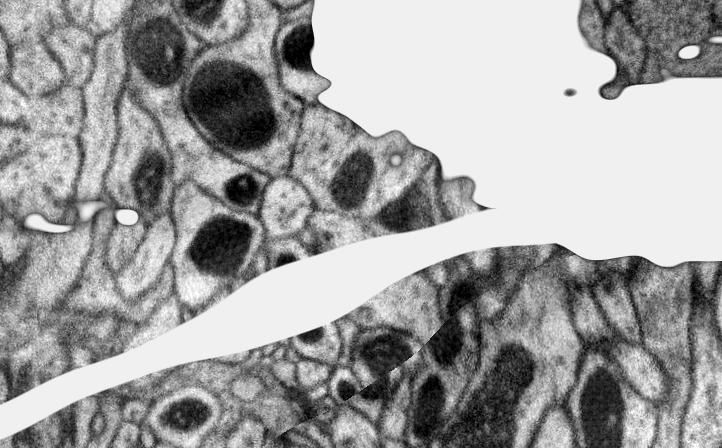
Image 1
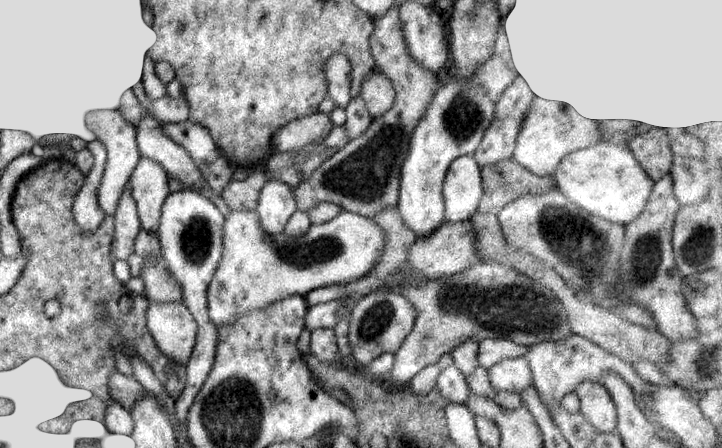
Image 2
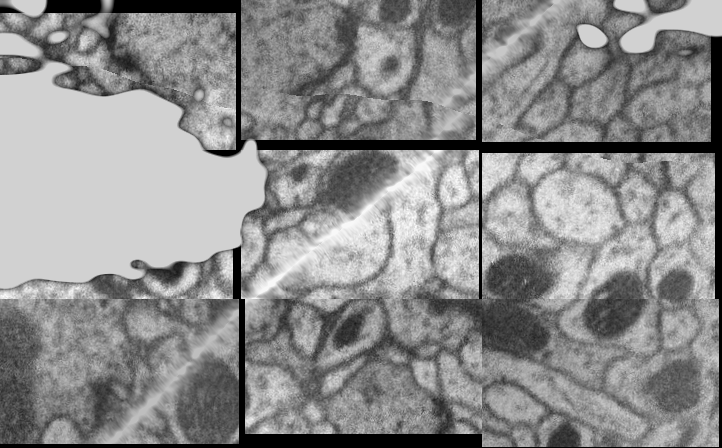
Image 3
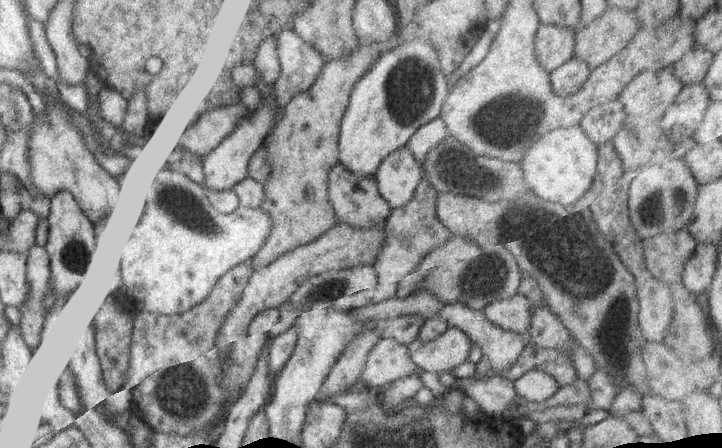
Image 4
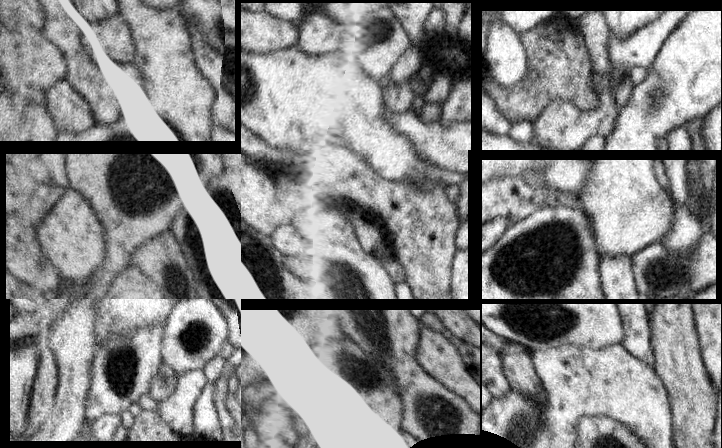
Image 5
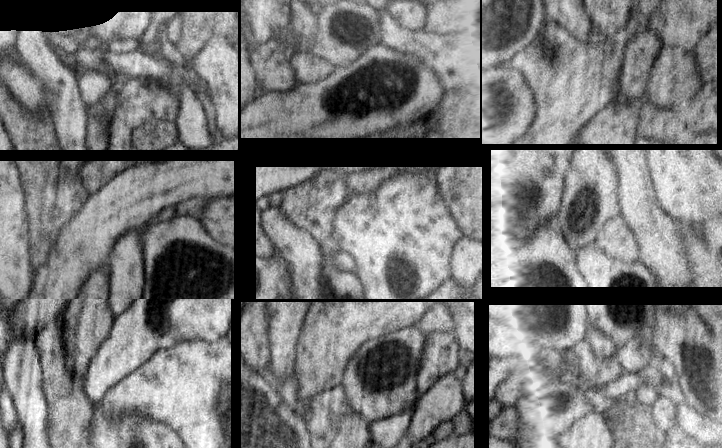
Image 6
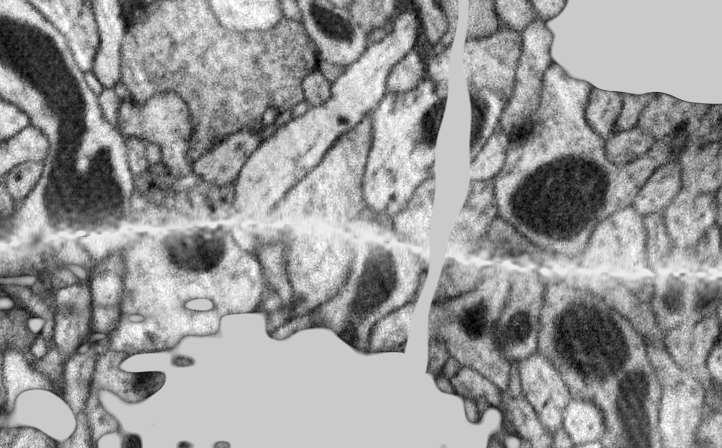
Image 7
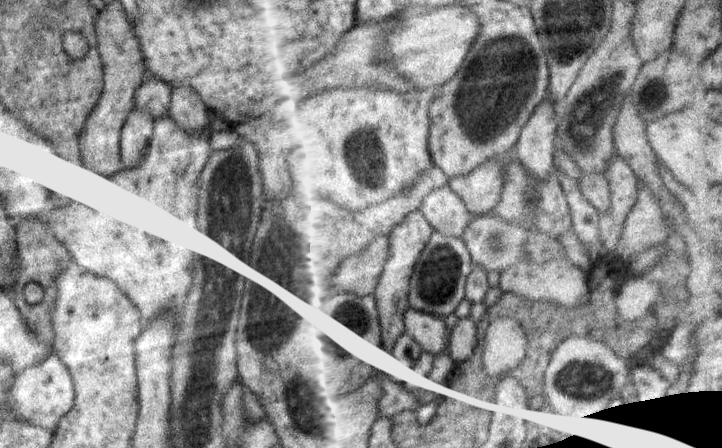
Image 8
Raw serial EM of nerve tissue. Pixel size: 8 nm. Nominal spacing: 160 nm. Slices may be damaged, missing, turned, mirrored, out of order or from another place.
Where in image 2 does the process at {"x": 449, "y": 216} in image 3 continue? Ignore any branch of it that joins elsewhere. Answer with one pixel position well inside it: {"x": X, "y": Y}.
{"x": 507, "y": 180}

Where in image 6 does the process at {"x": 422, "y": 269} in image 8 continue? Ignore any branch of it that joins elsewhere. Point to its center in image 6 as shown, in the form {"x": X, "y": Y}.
{"x": 441, "y": 359}

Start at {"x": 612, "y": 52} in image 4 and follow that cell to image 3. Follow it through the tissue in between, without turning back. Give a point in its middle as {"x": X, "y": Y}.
{"x": 600, "y": 101}

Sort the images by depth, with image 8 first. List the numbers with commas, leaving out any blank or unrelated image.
8, 1, 6, 5, 7, 4, 2, 3

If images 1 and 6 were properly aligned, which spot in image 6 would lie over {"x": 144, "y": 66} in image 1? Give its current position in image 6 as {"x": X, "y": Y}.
{"x": 572, "y": 63}

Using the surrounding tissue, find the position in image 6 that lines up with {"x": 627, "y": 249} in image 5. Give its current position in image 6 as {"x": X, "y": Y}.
{"x": 113, "y": 272}

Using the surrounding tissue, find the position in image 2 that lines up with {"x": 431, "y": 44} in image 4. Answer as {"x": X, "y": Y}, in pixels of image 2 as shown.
{"x": 490, "y": 55}

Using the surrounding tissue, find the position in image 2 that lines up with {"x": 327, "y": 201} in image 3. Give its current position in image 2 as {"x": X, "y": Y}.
{"x": 341, "y": 193}

